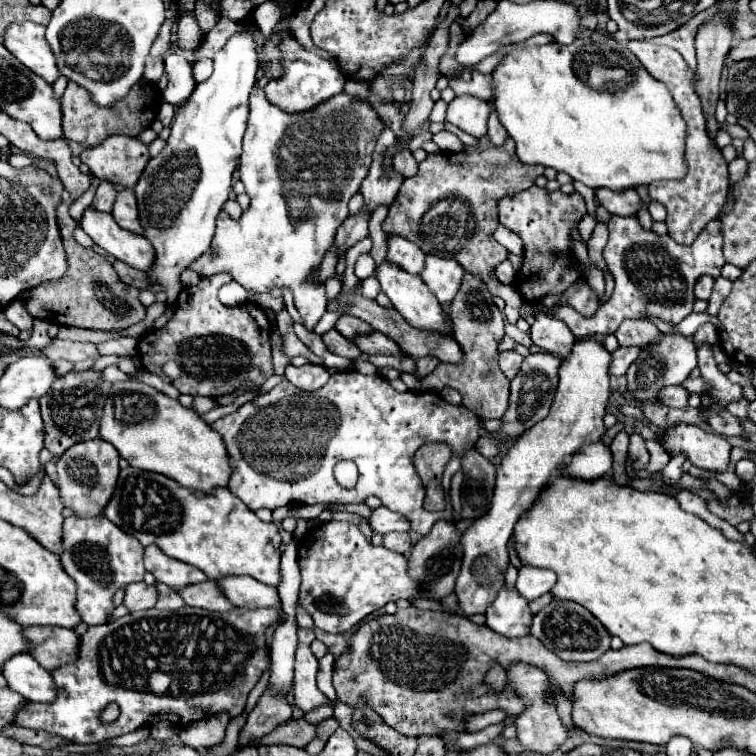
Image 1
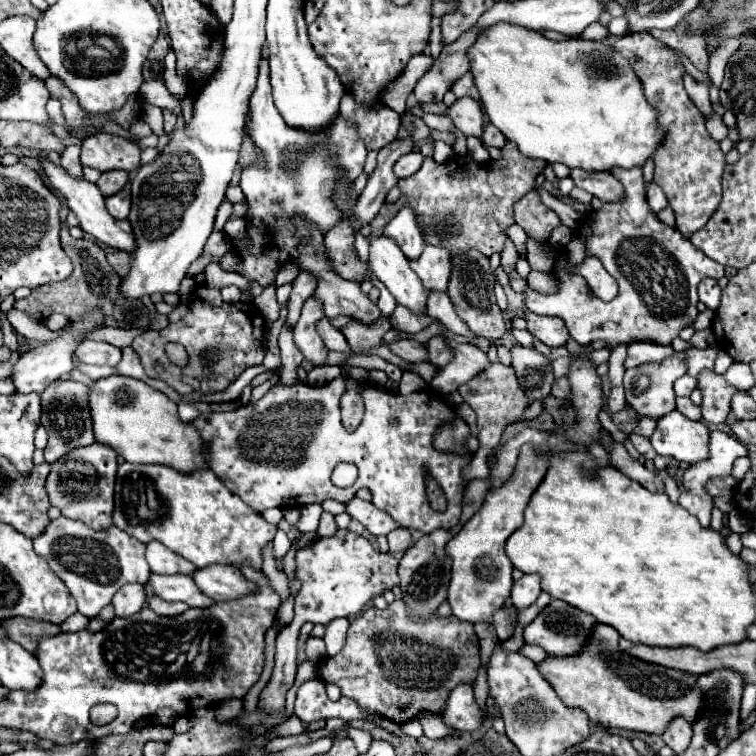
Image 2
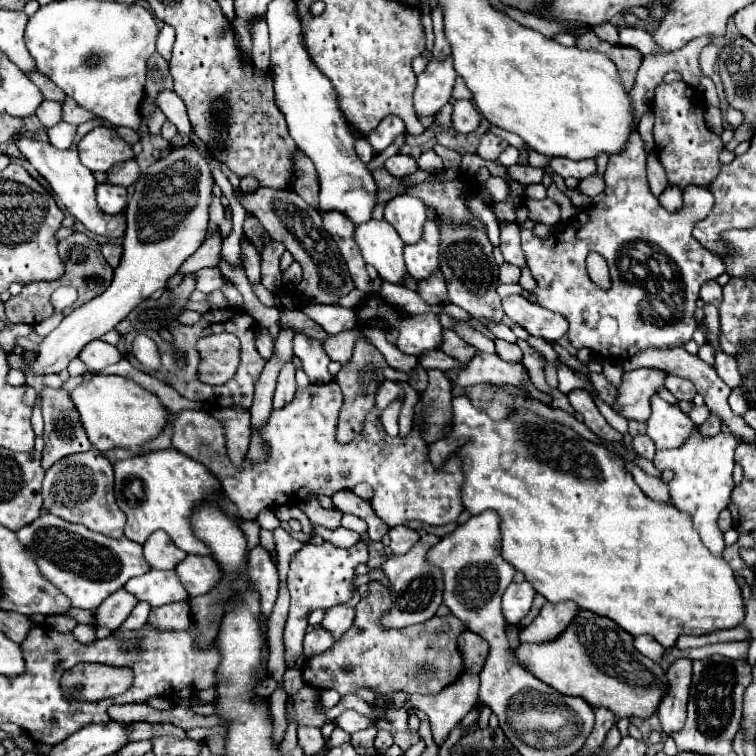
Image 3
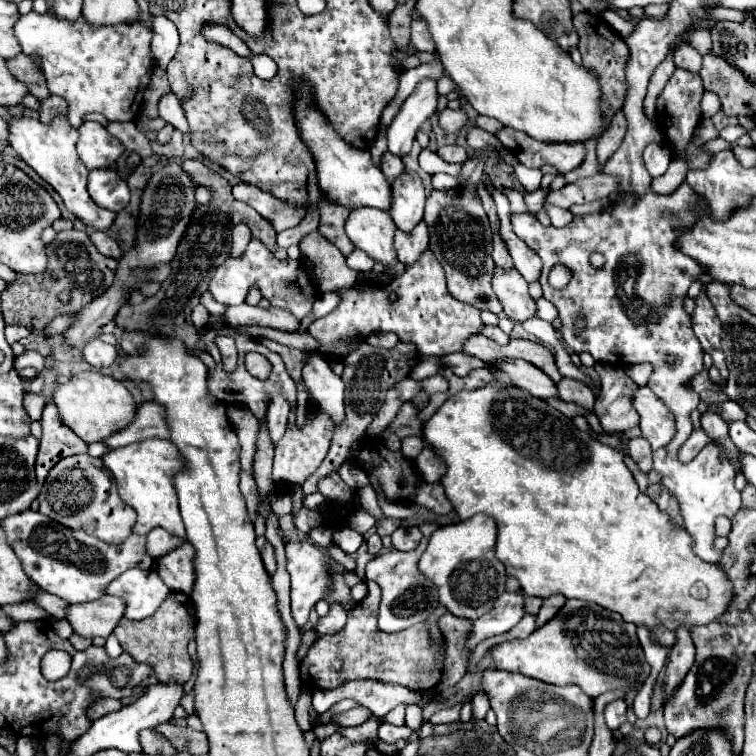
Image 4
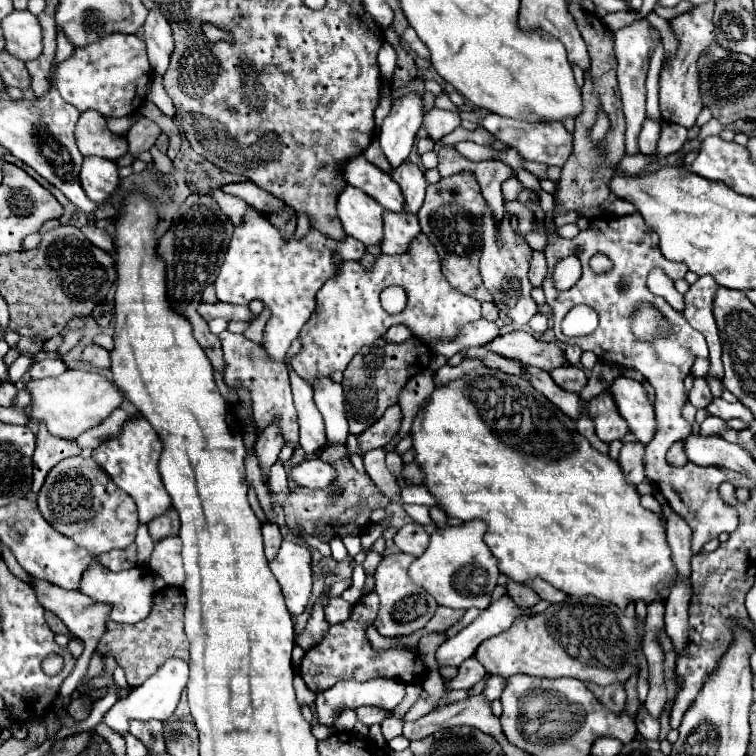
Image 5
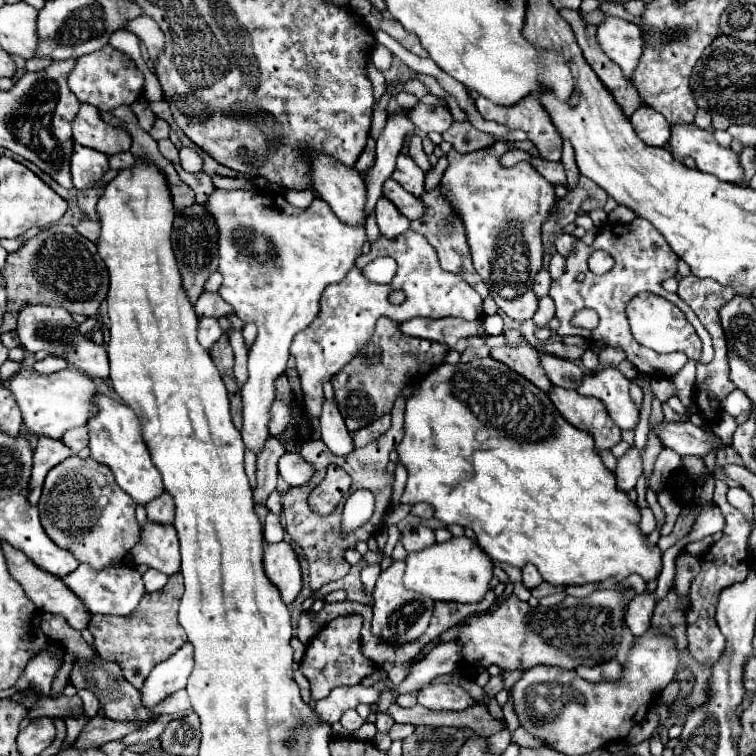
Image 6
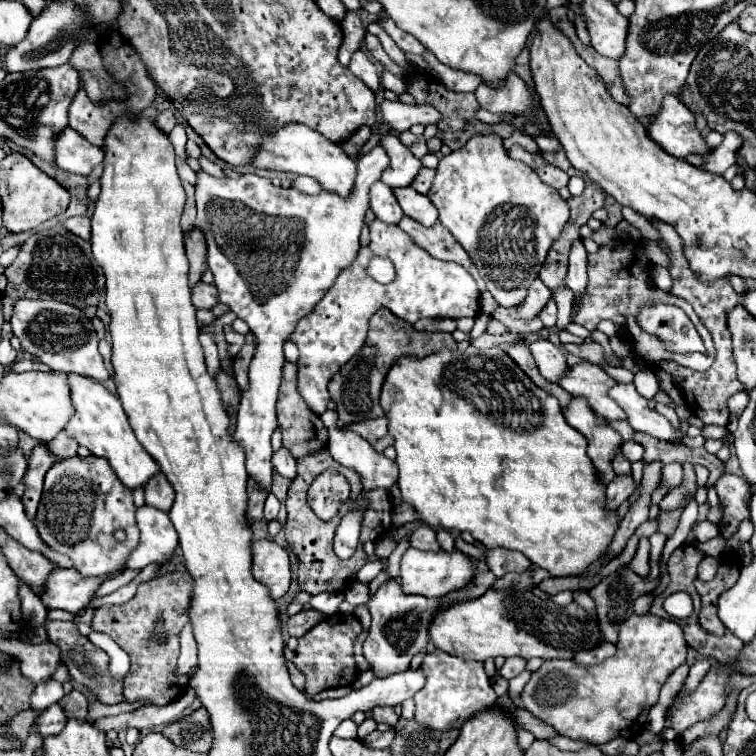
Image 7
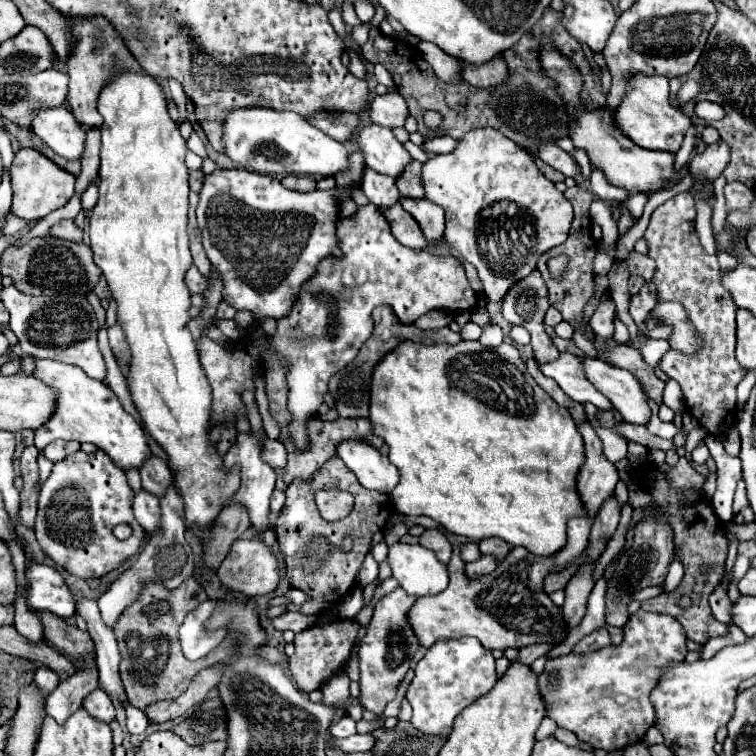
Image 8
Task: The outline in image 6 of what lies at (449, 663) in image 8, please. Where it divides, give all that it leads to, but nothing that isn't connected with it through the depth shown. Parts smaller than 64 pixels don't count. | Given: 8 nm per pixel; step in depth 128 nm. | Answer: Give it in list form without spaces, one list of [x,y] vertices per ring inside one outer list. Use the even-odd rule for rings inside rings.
[[[432,684],[418,694],[418,704],[430,710],[466,710],[474,698],[458,684]]]

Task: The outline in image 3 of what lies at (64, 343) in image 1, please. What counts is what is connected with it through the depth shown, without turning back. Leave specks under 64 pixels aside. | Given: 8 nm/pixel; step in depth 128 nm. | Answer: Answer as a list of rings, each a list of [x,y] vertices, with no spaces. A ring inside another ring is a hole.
[[[94,340],[94,342],[90,342],[90,344],[86,344],[82,348],[78,358],[86,364],[90,374],[100,374],[106,366],[116,364],[122,358],[122,354],[120,354],[120,350],[116,346],[106,344],[102,340]]]

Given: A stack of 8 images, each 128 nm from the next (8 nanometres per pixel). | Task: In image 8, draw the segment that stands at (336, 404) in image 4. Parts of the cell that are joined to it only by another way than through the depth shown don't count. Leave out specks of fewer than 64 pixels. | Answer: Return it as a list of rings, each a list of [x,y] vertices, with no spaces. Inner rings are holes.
[[[344,440],[338,444],[338,458],[352,470],[358,482],[376,492],[390,494],[398,484],[398,468],[388,460],[388,456],[380,454],[374,446],[362,440]]]

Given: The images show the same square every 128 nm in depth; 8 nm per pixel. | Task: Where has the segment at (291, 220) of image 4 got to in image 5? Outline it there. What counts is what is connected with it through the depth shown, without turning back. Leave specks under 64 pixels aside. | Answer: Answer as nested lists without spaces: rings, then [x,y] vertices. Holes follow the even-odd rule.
[[[248,180],[246,182],[238,182],[238,184],[226,184],[226,186],[222,186],[222,190],[226,194],[232,194],[232,196],[242,198],[254,210],[264,212],[264,214],[274,212],[274,210],[278,210],[278,208],[284,206],[282,200],[274,198],[272,194],[266,194],[266,190],[262,190],[260,186],[256,186],[254,182],[248,182]]]

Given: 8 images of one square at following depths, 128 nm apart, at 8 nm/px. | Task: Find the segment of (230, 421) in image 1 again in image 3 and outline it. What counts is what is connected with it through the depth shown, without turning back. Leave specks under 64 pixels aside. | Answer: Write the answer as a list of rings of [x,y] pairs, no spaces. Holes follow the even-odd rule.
[[[336,382],[330,384],[310,384],[302,390],[296,390],[296,396],[292,402],[288,402],[284,408],[274,408],[268,416],[268,420],[262,426],[262,438],[264,444],[268,446],[270,458],[266,458],[266,462],[250,462],[248,458],[244,458],[242,466],[234,466],[232,460],[228,458],[228,450],[226,450],[226,438],[224,438],[224,426],[222,422],[218,422],[214,416],[210,416],[204,410],[182,410],[178,414],[168,412],[168,420],[174,422],[174,448],[180,450],[182,454],[186,454],[188,458],[204,464],[208,470],[212,470],[212,474],[220,480],[220,484],[224,486],[222,490],[226,492],[226,496],[238,506],[240,514],[244,520],[256,520],[256,516],[264,510],[264,508],[274,508],[274,506],[296,506],[300,504],[308,494],[316,494],[316,496],[332,496],[338,490],[352,490],[358,482],[366,482],[372,486],[374,496],[372,496],[372,508],[374,512],[390,526],[400,526],[400,524],[408,524],[412,520],[424,522],[428,526],[444,526],[450,522],[456,522],[456,518],[460,516],[460,512],[464,510],[462,504],[462,460],[458,458],[458,454],[450,454],[444,462],[442,468],[434,468],[434,464],[428,458],[428,444],[424,442],[422,434],[420,434],[420,420],[422,420],[422,402],[418,402],[414,406],[414,426],[412,432],[402,438],[402,436],[388,436],[382,428],[380,428],[380,410],[374,406],[374,410],[370,410],[370,414],[366,416],[366,424],[364,430],[350,442],[350,444],[340,444],[336,440],[336,426],[338,426],[338,412],[340,412],[340,386]]]

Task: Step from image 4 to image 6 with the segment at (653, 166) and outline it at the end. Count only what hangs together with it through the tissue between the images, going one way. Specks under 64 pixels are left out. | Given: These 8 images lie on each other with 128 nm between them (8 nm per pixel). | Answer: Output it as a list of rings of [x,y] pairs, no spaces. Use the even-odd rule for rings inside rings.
[[[642,104],[630,118],[636,134],[640,140],[648,146],[664,146],[666,140],[670,138],[670,124],[662,114],[652,110],[650,106]]]

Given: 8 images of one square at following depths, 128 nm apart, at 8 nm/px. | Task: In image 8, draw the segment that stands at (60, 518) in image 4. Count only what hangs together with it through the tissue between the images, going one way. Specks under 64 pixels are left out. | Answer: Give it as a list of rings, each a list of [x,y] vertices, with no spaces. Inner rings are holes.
[[[78,450],[66,460],[56,462],[40,488],[34,524],[36,540],[42,550],[70,574],[80,578],[102,578],[140,552],[144,530],[132,516],[132,498],[134,492],[128,486],[126,474],[118,470],[102,450],[96,450],[94,454]],[[116,524],[128,524],[132,536],[128,540],[114,538],[112,528]]]

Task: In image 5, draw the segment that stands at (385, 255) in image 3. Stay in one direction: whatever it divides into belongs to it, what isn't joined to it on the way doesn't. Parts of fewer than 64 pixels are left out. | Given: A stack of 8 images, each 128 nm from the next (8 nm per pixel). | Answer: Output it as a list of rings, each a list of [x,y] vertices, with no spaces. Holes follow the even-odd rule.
[[[346,186],[338,198],[338,216],[348,236],[360,240],[364,246],[382,244],[382,206],[374,198]]]

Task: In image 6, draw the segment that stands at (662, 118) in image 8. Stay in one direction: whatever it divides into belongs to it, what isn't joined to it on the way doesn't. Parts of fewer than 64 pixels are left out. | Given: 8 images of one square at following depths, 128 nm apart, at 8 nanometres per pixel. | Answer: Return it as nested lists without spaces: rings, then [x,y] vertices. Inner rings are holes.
[[[676,124],[672,126],[672,132],[670,132],[670,146],[672,146],[672,156],[676,160],[682,160],[684,156],[692,156],[700,172],[714,174],[716,178],[724,182],[732,182],[732,184],[744,182],[744,170],[740,166],[740,156],[732,148],[722,148],[710,130],[706,132],[694,124]]]

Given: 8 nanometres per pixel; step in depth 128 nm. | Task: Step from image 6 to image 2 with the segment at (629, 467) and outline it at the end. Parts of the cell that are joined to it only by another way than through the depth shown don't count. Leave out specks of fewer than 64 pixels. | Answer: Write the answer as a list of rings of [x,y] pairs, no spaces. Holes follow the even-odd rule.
[[[630,434],[630,442],[634,444],[634,448],[646,458],[646,460],[654,460],[656,458],[656,452],[652,450],[652,444],[648,438],[640,436],[640,434]]]

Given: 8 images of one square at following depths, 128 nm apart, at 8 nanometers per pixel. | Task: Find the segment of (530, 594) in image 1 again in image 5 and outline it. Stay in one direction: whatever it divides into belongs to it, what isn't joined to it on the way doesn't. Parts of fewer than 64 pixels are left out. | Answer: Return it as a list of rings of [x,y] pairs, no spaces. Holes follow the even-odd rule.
[[[502,596],[500,600],[492,602],[482,614],[462,628],[454,638],[448,638],[436,652],[436,660],[440,666],[460,666],[466,658],[470,658],[478,644],[484,640],[508,630],[514,620],[522,614],[522,610],[514,604],[510,596]]]

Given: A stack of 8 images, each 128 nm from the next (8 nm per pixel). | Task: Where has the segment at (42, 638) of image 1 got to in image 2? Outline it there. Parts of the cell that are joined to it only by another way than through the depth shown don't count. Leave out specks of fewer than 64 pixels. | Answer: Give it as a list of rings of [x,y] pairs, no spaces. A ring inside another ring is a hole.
[[[10,618],[10,622],[2,622],[2,626],[8,632],[8,638],[18,642],[28,652],[36,652],[38,642],[42,638],[58,636],[62,632],[60,626],[56,624],[28,620],[28,618]]]

